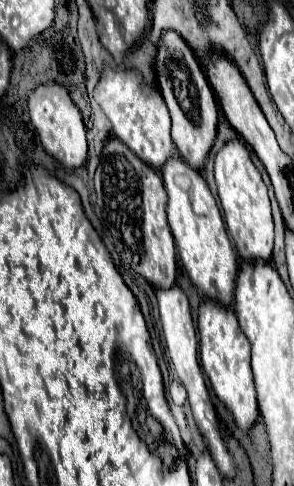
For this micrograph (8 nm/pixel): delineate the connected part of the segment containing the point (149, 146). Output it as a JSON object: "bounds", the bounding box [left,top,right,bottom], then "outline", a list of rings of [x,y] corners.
{"bounds":[94,67,174,169],"outline":[[[106,67],[94,89],[94,99],[112,121],[112,133],[122,139],[142,161],[154,169],[160,169],[174,155],[174,141],[170,137],[172,121],[166,103],[162,101],[158,89],[146,85],[144,77],[136,69],[118,73],[112,67]]]}

